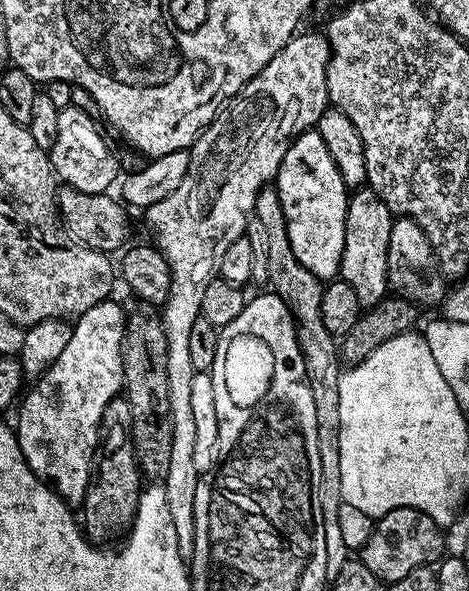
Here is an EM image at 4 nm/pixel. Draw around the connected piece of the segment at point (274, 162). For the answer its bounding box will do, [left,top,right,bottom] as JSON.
[146,32,330,559]

